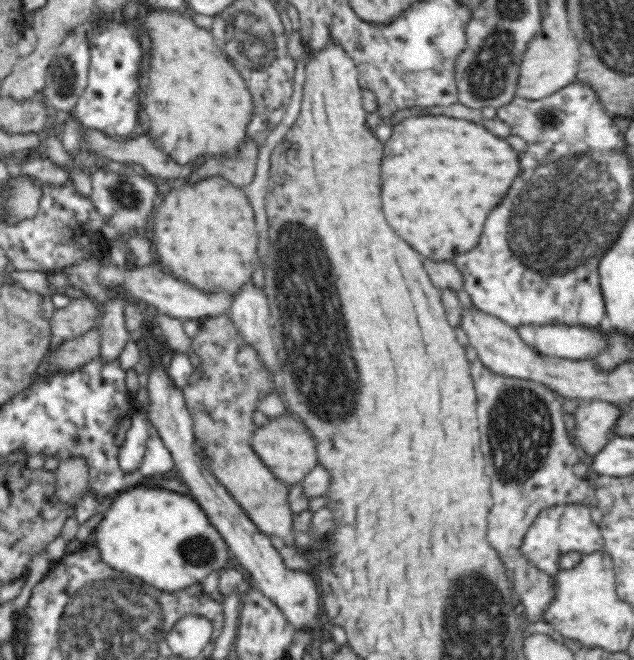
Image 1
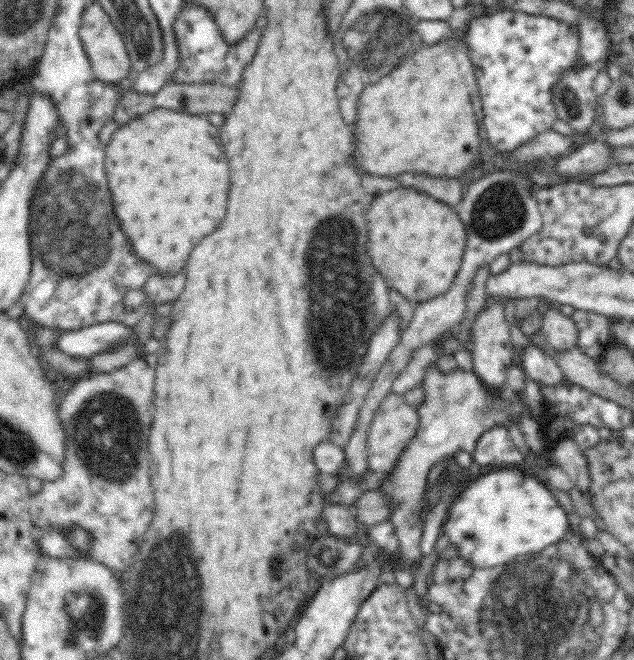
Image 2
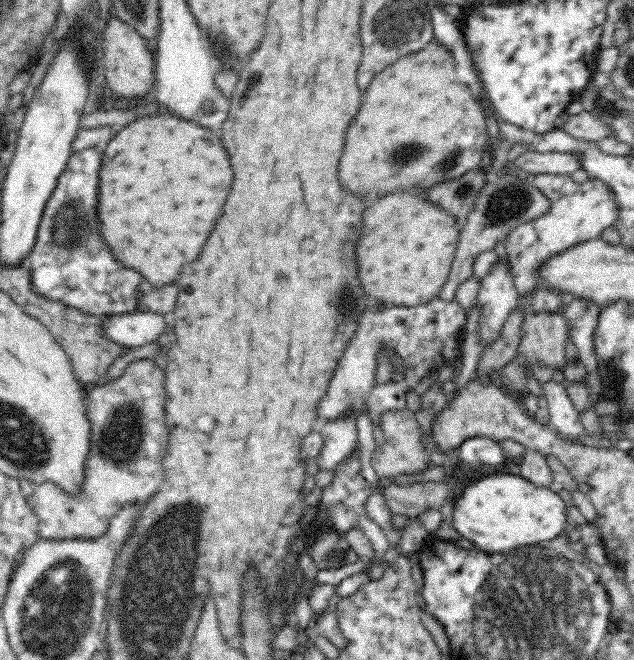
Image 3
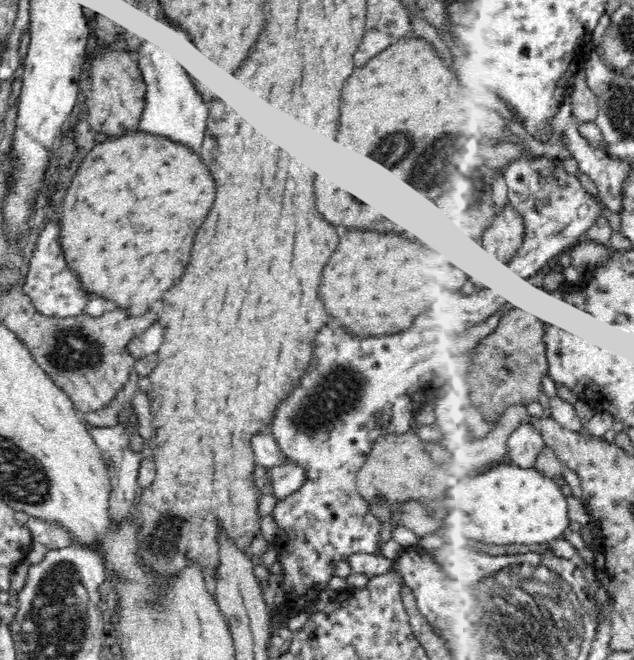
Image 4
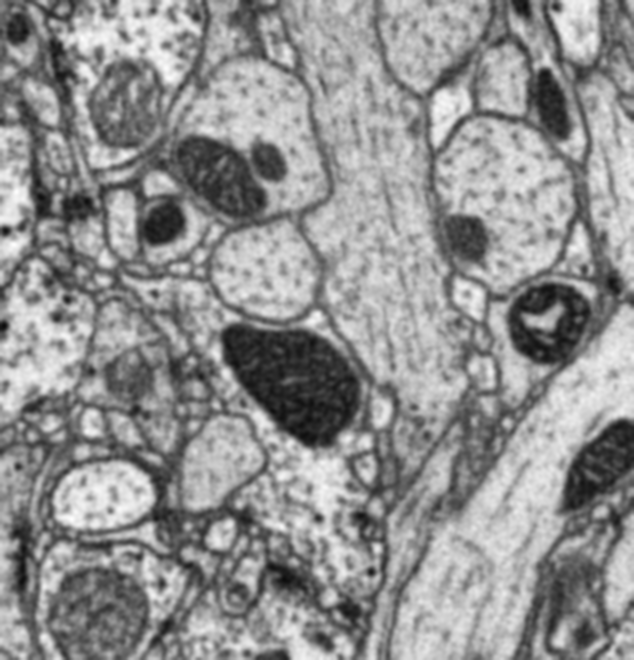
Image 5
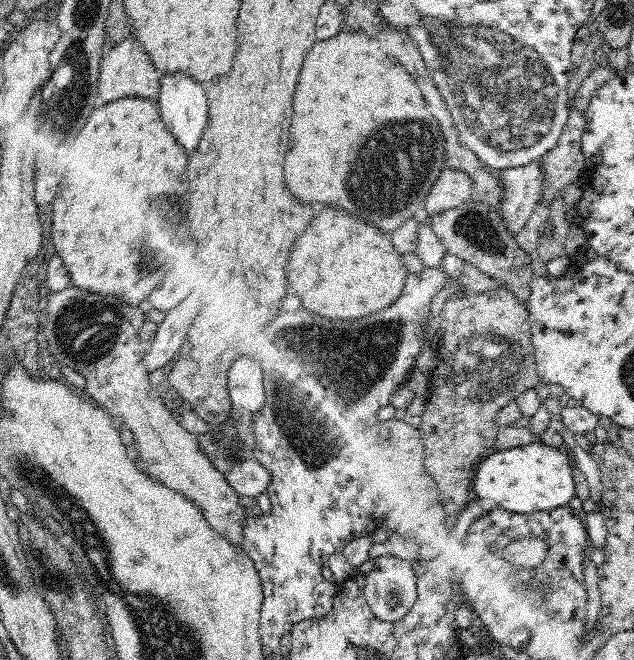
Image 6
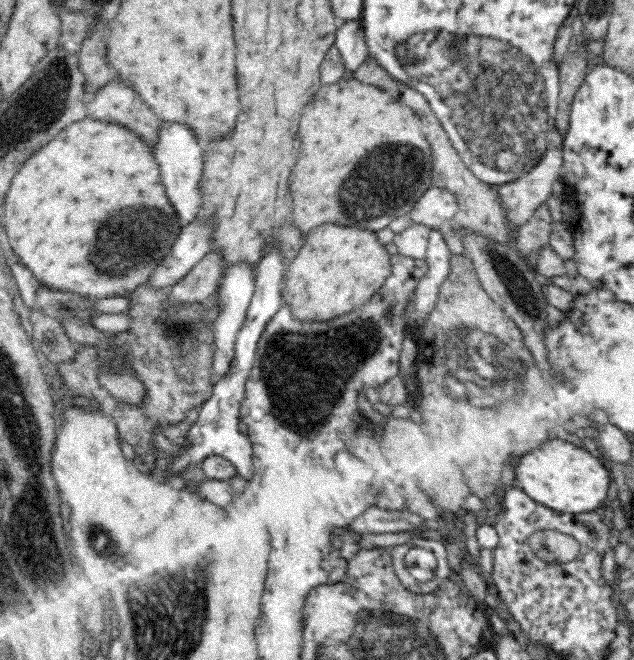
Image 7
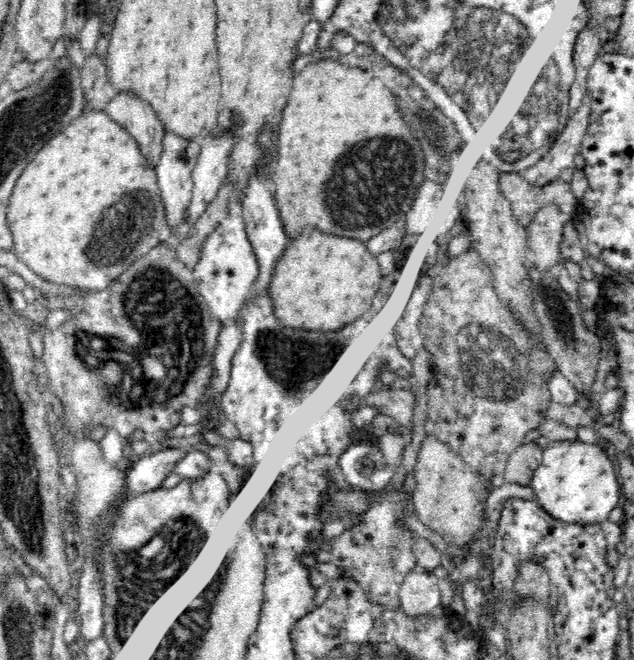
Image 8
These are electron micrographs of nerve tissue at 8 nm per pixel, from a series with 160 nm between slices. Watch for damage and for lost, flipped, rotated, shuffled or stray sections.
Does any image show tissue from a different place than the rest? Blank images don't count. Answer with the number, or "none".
none

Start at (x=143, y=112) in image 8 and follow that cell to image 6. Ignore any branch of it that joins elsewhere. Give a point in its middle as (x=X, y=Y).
(x=125, y=73)

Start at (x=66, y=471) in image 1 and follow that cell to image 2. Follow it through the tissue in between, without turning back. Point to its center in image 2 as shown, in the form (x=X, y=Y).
(x=565, y=452)

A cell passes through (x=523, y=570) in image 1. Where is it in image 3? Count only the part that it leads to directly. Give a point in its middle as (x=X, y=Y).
(x=130, y=439)

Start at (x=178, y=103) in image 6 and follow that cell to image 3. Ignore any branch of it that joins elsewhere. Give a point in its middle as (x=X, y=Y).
(x=184, y=86)

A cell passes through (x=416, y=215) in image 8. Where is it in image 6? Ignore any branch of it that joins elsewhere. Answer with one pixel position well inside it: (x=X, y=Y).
(x=453, y=188)

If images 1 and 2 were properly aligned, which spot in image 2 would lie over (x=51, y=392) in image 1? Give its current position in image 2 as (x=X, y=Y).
(x=600, y=398)

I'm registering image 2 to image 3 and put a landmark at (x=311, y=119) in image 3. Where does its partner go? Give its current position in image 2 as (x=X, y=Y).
(x=295, y=120)

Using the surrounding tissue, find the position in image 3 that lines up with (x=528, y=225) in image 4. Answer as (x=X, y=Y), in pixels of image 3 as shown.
(x=527, y=234)

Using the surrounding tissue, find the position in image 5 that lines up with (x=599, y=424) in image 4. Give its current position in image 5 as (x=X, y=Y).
(x=27, y=421)

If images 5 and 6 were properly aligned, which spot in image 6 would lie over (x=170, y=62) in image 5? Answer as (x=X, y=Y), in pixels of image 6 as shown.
(x=452, y=47)

